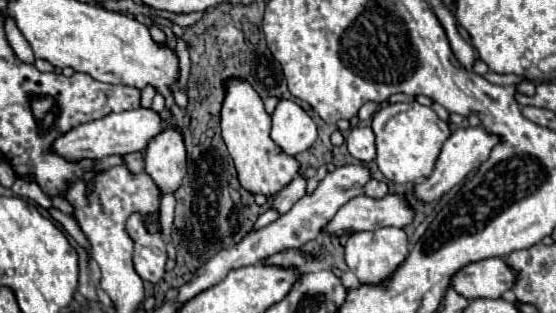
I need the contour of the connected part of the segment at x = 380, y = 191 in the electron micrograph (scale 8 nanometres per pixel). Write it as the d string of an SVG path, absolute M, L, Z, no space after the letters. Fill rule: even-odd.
M369 180L365 184L365 194L371 196L371 198L383 198L387 194L387 184L385 182L379 182L379 180Z

